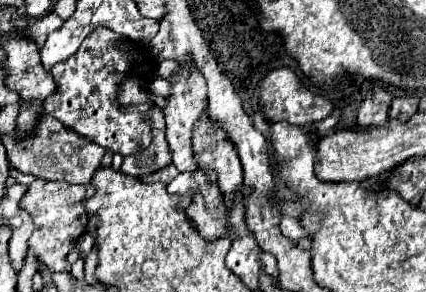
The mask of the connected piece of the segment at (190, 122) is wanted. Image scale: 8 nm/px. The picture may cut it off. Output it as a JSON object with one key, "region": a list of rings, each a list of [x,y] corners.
{"region":[[[179,65],[179,79],[175,83],[171,83],[173,89],[173,97],[169,97],[167,101],[167,109],[165,109],[165,121],[167,121],[167,141],[173,153],[173,165],[183,173],[183,171],[197,171],[197,159],[193,153],[193,127],[195,123],[201,119],[201,115],[207,109],[207,85],[203,81],[203,75],[197,69],[189,69],[189,67],[181,67]]]}

